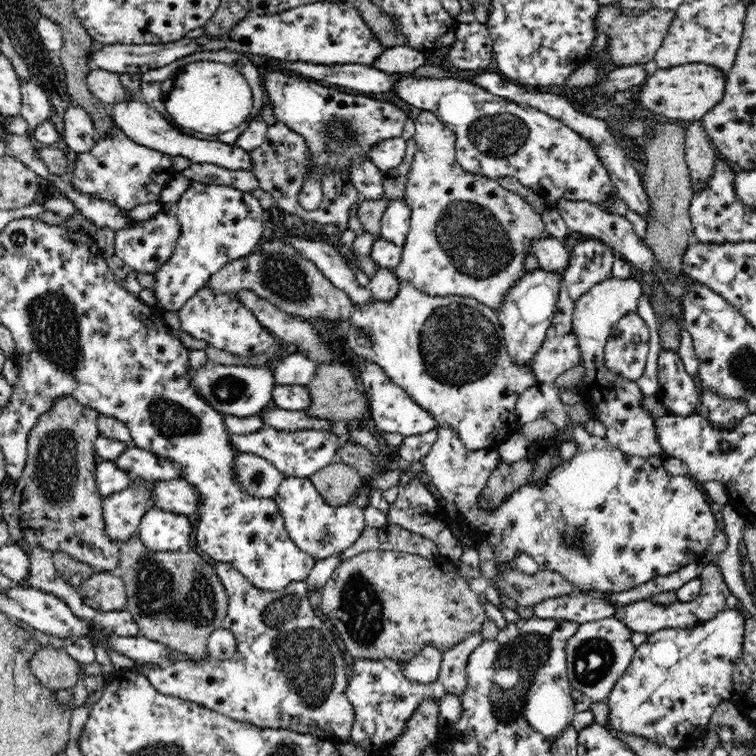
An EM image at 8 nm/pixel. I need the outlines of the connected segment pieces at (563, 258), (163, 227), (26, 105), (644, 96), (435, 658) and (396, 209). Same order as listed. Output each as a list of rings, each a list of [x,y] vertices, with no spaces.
[[[548,234],[532,241],[529,251],[536,256],[542,269],[554,271],[563,276],[571,260],[571,253],[566,249],[567,245],[563,241]]]
[[[164,212],[149,220],[135,222],[134,226],[118,230],[115,234],[115,254],[124,264],[138,273],[153,274],[171,256],[181,233],[178,219]]]
[[[20,79],[20,93],[22,93],[20,114],[30,129],[34,129],[36,126],[40,126],[46,118],[50,117],[50,101],[48,101],[44,90],[31,80],[22,83]]]
[[[694,62],[689,65],[658,68],[636,92],[636,101],[645,113],[653,113],[663,120],[687,121],[702,118],[723,97],[726,76],[715,66]]]
[[[425,646],[420,653],[401,665],[404,677],[410,681],[430,684],[434,682],[441,674],[441,662],[443,652],[432,646]]]
[[[404,199],[389,201],[382,216],[378,236],[402,247],[409,233],[410,212],[412,209],[404,202]]]

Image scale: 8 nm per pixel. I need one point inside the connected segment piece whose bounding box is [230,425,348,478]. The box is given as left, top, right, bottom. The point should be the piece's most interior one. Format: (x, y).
(302, 453)

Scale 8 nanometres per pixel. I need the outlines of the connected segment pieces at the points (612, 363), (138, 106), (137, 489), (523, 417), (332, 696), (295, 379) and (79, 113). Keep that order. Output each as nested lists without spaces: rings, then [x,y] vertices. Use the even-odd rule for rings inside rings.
[[[637,312],[626,314],[612,326],[604,347],[605,364],[612,374],[637,381],[646,368],[650,333]]]
[[[124,99],[122,102],[114,103],[111,106],[113,124],[115,124],[128,138],[134,142],[158,150],[171,156],[189,158],[193,163],[210,163],[220,166],[226,170],[248,170],[252,172],[252,159],[250,153],[235,144],[228,145],[220,141],[210,141],[208,138],[200,138],[193,133],[180,129],[175,123],[168,122],[168,119],[158,112],[153,106],[148,106],[142,100],[135,101]]]
[[[134,481],[116,494],[103,497],[103,523],[105,526],[105,533],[114,541],[119,544],[126,542],[128,538],[137,534],[139,524],[141,523],[144,514],[154,508],[153,494],[149,492],[149,484],[151,481]]]
[[[539,381],[535,386],[524,390],[524,393],[518,398],[517,404],[515,405],[515,412],[518,416],[518,424],[523,425],[527,422],[532,422],[534,420],[544,420],[552,422],[556,431],[562,430],[567,436],[572,437],[572,441],[577,443],[577,451],[575,455],[567,461],[563,461],[560,466],[556,466],[544,482],[538,482],[538,484],[532,485],[532,483],[524,484],[520,489],[515,490],[508,498],[506,502],[502,502],[496,510],[483,510],[479,508],[478,502],[482,490],[484,490],[489,476],[492,474],[493,470],[497,467],[499,463],[499,455],[497,450],[486,450],[480,449],[477,451],[468,451],[463,443],[460,441],[460,436],[456,431],[450,429],[449,426],[444,426],[445,428],[437,428],[437,440],[432,450],[425,454],[424,458],[421,458],[421,462],[424,465],[425,473],[430,476],[434,488],[437,492],[440,492],[441,496],[447,501],[447,503],[453,503],[458,509],[460,516],[464,517],[466,524],[469,524],[471,533],[477,539],[486,536],[488,539],[488,544],[493,546],[495,554],[495,565],[497,570],[513,570],[514,568],[514,558],[518,552],[523,552],[528,556],[531,556],[539,566],[539,570],[550,570],[556,571],[566,577],[568,581],[572,582],[572,585],[576,585],[577,590],[580,592],[584,591],[600,591],[605,593],[612,592],[624,592],[625,590],[630,590],[631,588],[636,588],[640,584],[648,582],[656,578],[656,576],[666,576],[667,574],[672,574],[673,572],[678,572],[680,568],[688,566],[692,563],[700,563],[705,550],[710,546],[712,539],[717,535],[719,529],[716,525],[716,518],[712,514],[712,508],[710,508],[709,500],[707,494],[702,490],[702,486],[698,484],[689,475],[674,475],[668,474],[668,471],[664,469],[663,466],[655,467],[654,463],[649,463],[647,459],[637,456],[632,456],[630,454],[625,454],[623,451],[613,448],[605,438],[597,438],[592,436],[584,430],[584,426],[572,426],[568,423],[567,414],[564,411],[564,404],[560,400],[559,389],[556,388],[553,383],[540,383]]]
[[[228,562],[214,563],[217,575],[228,595],[228,610],[223,627],[234,633],[237,654],[217,660],[178,660],[166,668],[138,668],[158,692],[208,707],[238,722],[249,722],[259,728],[274,728],[311,734],[331,742],[347,742],[355,721],[355,710],[345,690],[349,681],[342,654],[308,599],[307,582],[290,582],[282,590],[260,590]]]
[[[292,353],[280,359],[272,372],[277,385],[306,387],[316,374],[316,366],[306,354]]]
[[[70,103],[63,117],[64,142],[77,153],[92,150],[96,144],[92,117],[77,103]]]

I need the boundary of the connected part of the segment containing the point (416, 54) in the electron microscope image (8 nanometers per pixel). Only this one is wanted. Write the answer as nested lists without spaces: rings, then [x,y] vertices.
[[[400,45],[384,49],[379,59],[376,59],[371,66],[390,74],[402,74],[413,72],[426,62],[428,62],[428,53]]]

